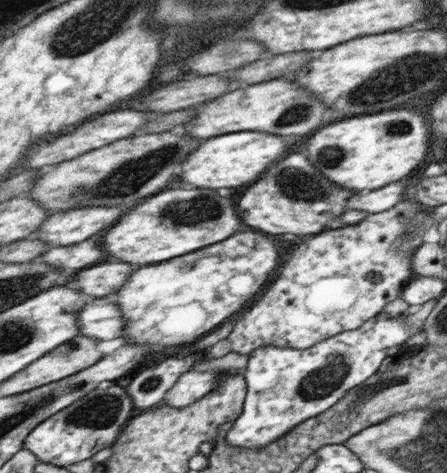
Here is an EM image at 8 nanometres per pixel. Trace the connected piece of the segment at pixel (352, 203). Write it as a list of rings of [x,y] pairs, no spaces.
[[[395,181],[393,185],[384,185],[383,188],[371,190],[365,195],[359,193],[355,197],[349,197],[345,209],[363,210],[369,214],[385,211],[402,201],[405,188],[404,181]]]

